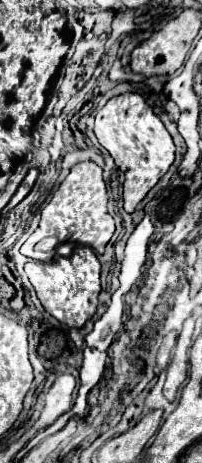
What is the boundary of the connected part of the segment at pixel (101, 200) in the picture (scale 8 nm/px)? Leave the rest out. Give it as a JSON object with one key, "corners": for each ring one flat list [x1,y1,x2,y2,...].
{"corners":[[92,161,76,163,66,175,66,179,60,183,60,187,52,193,48,205,42,209,40,225,36,233,32,233,28,241,22,245,22,253,34,261,48,261,46,259,48,253,36,249,36,245,44,237,56,237,60,243,82,243,92,247,96,253,104,253,104,247,114,233,114,219,108,213,106,205,108,205,108,191,102,179,102,169]]}

